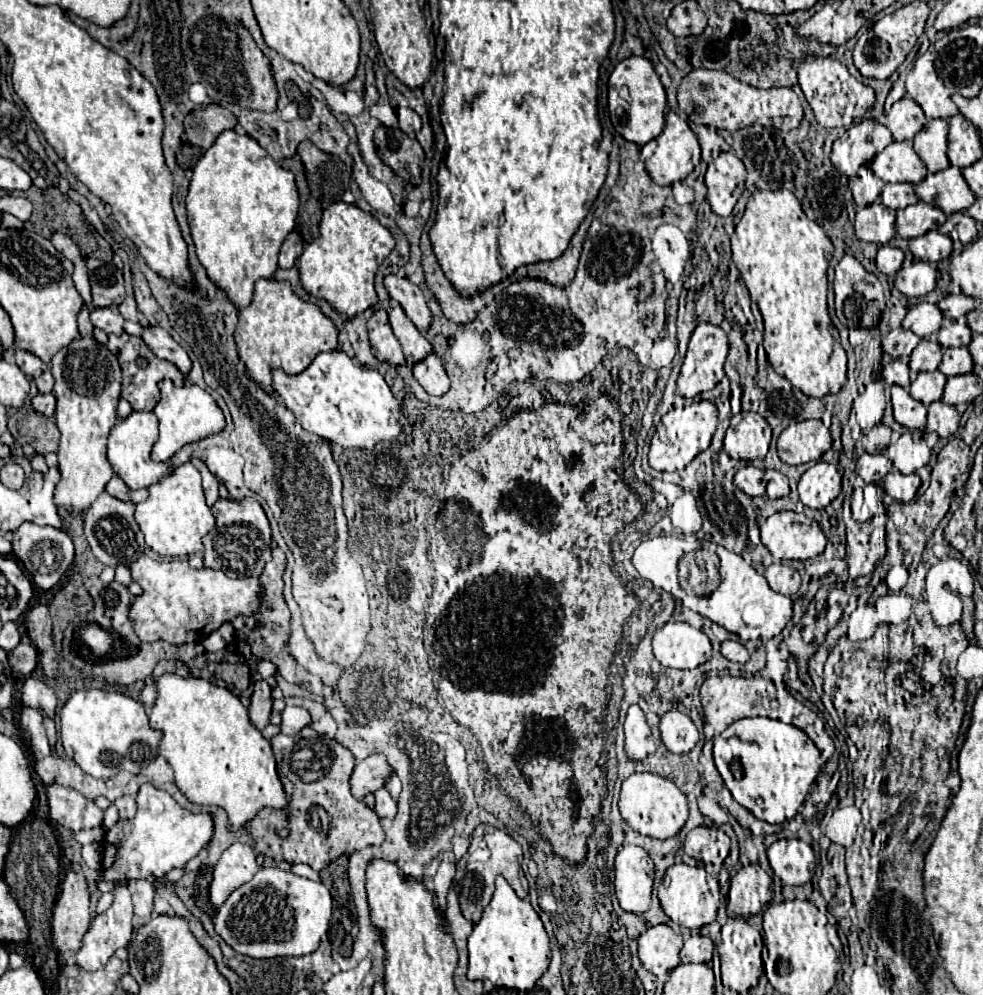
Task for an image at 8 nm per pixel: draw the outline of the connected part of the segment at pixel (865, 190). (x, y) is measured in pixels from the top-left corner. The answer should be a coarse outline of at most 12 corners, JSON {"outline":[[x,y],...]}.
{"outline":[[869,166],[849,180],[861,208],[879,198],[885,182]]}

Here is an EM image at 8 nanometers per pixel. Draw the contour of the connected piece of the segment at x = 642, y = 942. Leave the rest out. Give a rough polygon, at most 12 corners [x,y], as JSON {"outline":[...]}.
{"outline":[[667,924],[639,936],[639,960],[665,978],[679,964],[681,932]]}

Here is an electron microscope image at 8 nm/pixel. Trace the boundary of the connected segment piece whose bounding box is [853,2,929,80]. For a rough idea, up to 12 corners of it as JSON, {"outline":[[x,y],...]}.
{"outline":[[911,2],[857,38],[861,76],[889,78],[923,34],[929,8]]}

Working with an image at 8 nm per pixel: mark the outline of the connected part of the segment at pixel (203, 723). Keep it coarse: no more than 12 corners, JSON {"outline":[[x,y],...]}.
{"outline":[[165,674],[149,722],[231,832],[289,808],[271,742],[227,688]]}

